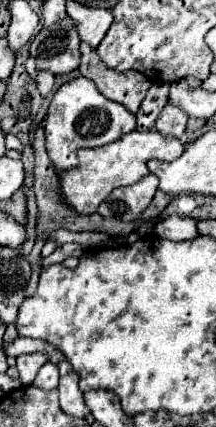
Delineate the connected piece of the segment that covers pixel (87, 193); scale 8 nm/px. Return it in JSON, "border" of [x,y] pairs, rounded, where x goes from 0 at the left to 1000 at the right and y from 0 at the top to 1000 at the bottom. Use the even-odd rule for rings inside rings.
{"border":[[[611,304],[602,314],[565,319],[556,328],[463,342],[463,347],[389,347],[361,351],[361,375],[370,384],[333,398],[278,403],[278,454],[287,468],[343,487],[361,501],[435,501],[454,478],[546,436],[602,436],[620,431],[648,412],[685,407],[676,379],[704,370],[731,375],[806,375],[843,361],[852,342],[815,323],[769,323],[750,314],[713,309],[639,309]]]}

